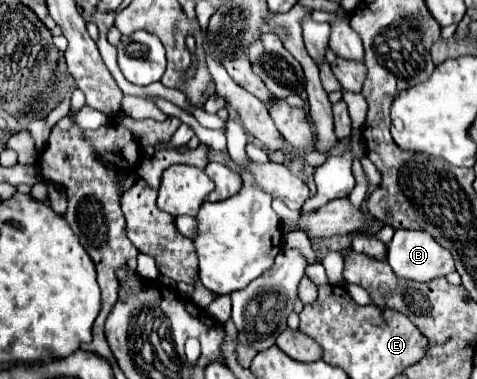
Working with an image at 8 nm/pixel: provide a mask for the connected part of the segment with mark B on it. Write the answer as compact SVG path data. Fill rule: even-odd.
M395 230L393 240L387 244L387 262L399 278L407 278L407 280L415 280L415 282L427 282L427 280L445 276L449 272L455 272L451 252L447 252L443 246L439 246L429 236L429 232Z

